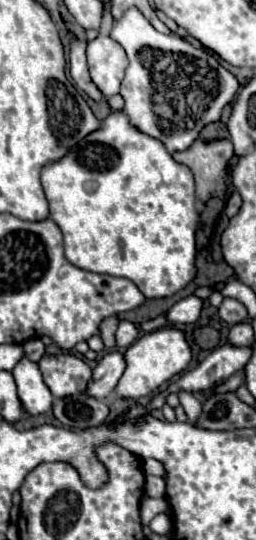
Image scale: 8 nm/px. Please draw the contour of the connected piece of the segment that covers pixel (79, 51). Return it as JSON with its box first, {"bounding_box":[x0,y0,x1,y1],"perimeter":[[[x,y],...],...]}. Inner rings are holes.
{"bounding_box":[70,39,104,101],"perimeter":[[[74,39],[70,43],[70,75],[76,81],[78,89],[82,89],[90,99],[102,101],[104,95],[98,91],[98,87],[92,83],[88,75],[88,65],[86,65],[86,43]]]}

